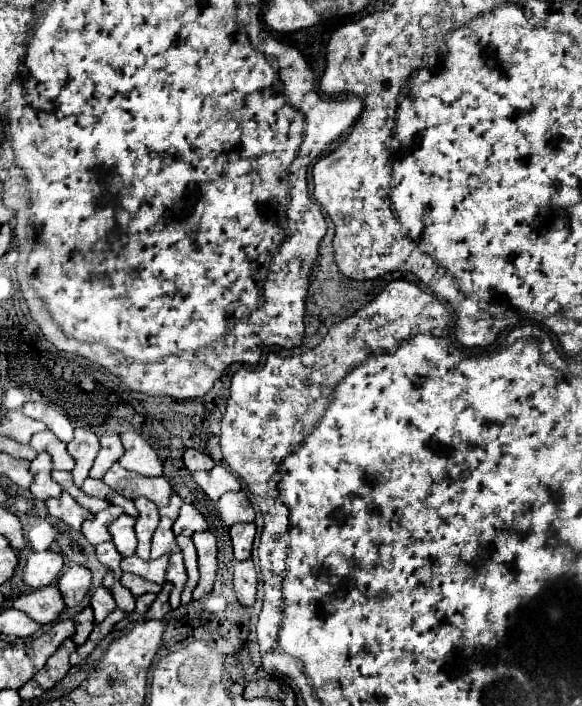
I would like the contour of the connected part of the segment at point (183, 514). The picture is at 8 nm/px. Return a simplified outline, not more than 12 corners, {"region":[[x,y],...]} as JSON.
{"region":[[183,504],[173,524],[175,534],[191,536],[207,530],[201,512]]}

